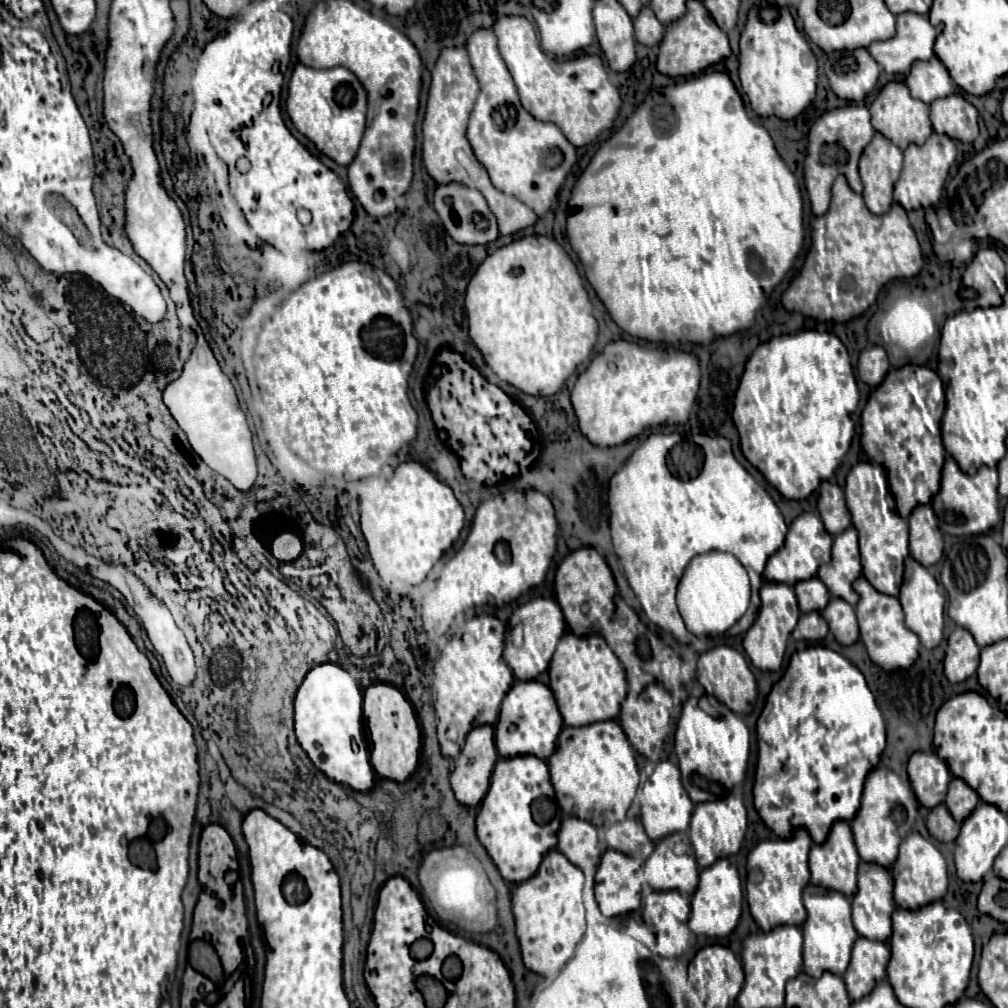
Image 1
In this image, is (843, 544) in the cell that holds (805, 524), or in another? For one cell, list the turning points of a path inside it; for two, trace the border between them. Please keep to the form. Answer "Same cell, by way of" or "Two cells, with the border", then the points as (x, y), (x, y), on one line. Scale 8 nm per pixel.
Two cells, with the border (817, 576), (818, 569), (821, 568), (823, 564), (826, 564), (827, 562), (831, 561), (831, 550), (834, 542), (833, 536)

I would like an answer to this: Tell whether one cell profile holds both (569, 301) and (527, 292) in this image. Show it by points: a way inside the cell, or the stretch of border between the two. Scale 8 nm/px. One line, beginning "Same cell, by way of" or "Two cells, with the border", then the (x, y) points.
Same cell, by way of (547, 295)

